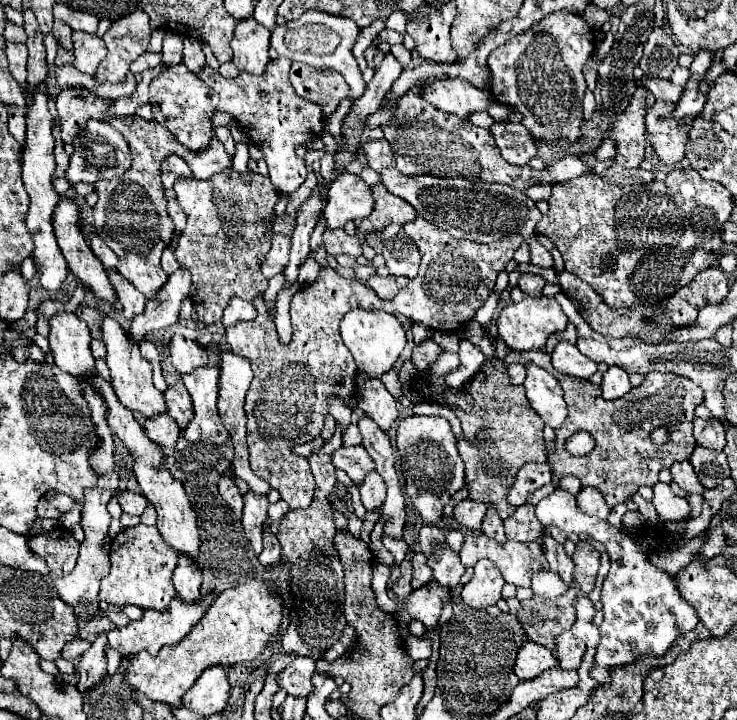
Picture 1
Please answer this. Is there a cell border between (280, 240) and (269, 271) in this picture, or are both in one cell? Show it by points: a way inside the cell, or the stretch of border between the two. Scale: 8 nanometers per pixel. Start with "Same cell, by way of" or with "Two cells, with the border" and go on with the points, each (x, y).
Same cell, by way of (276, 244), (271, 271)

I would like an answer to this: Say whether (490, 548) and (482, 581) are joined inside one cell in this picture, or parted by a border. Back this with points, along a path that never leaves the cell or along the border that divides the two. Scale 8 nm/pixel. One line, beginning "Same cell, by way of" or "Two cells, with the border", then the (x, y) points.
Two cells, with the border (474, 568), (478, 561), (485, 558), (489, 559), (498, 567), (502, 577), (506, 580), (506, 584)

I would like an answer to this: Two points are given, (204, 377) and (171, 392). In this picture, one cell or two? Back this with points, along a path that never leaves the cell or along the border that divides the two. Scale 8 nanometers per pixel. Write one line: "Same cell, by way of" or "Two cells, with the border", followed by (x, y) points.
Two cells, with the border (181, 382), (185, 385), (185, 390), (188, 390), (193, 401), (193, 419), (181, 432)

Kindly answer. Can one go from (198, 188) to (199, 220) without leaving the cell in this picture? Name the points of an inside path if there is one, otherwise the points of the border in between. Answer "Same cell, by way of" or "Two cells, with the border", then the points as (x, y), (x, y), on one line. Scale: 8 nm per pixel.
Same cell, by way of (204, 205)

